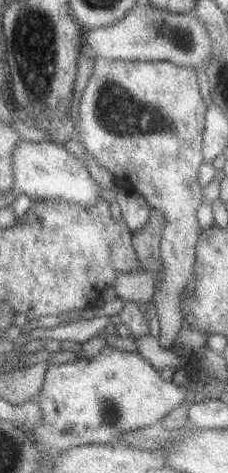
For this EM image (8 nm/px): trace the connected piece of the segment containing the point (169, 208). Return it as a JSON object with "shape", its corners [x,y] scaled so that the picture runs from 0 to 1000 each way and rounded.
{"shape":[[[430,123],[417,129],[404,156],[351,195],[329,292],[430,353],[461,355],[500,374],[553,376],[640,431],[689,444],[724,465],[697,512],[697,545],[719,579],[702,605],[671,617],[667,641],[702,689],[693,723],[711,738],[732,738],[768,719],[781,698],[794,698],[803,662],[781,651],[781,628],[798,607],[816,607],[816,596],[842,586],[855,520],[882,493],[855,448],[886,425],[886,395],[868,389],[864,368],[886,345],[882,288],[904,220],[868,197],[855,150],[820,140],[763,140],[702,127],[614,131]]]}

